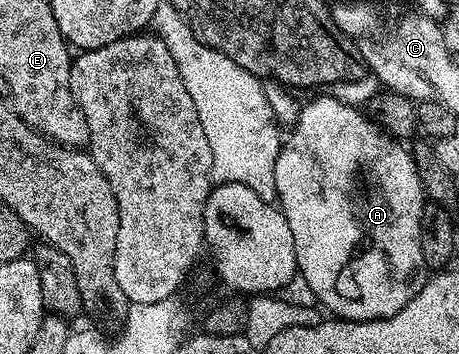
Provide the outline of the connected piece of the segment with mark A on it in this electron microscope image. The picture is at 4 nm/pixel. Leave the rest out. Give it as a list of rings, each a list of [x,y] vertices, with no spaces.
[[[319,93],[312,103],[303,103],[299,112],[299,120],[290,128],[291,136],[286,136],[280,146],[277,165],[275,166],[275,194],[278,206],[289,221],[289,229],[293,229],[293,249],[299,266],[298,274],[309,281],[309,289],[313,289],[316,300],[331,310],[332,316],[341,319],[351,319],[360,323],[366,319],[388,319],[393,313],[405,309],[409,301],[419,292],[425,282],[425,268],[421,257],[421,213],[425,202],[423,182],[419,169],[415,165],[415,156],[406,151],[400,140],[390,136],[380,129],[366,114],[363,115],[355,107],[334,99],[331,95]]]

